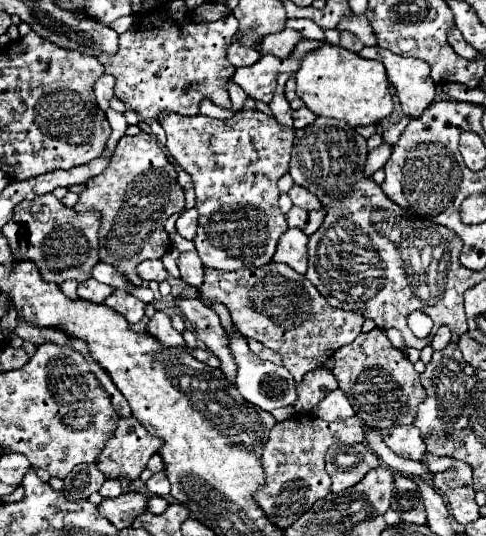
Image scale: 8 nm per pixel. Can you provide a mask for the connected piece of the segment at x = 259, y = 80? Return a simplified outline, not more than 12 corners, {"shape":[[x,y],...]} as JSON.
{"shape":[[303,39],[289,57],[271,53],[235,71],[233,81],[269,103],[281,73],[295,73],[325,41]]}

